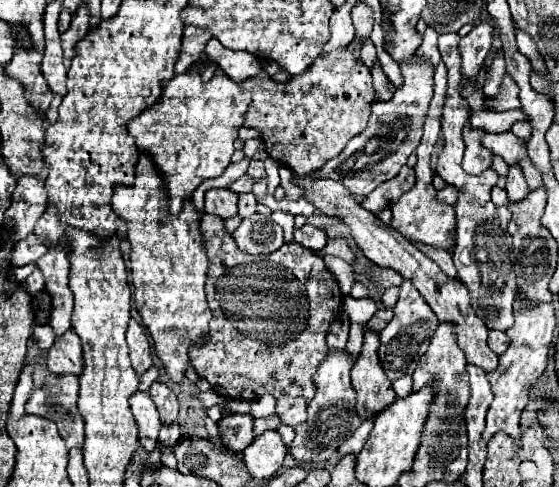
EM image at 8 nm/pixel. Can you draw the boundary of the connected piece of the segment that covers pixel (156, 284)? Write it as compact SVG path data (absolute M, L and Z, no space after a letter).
M141 153L139 157L135 185L119 185L115 189L113 211L127 223L135 307L153 339L155 355L163 361L165 373L173 383L181 383L189 367L189 345L207 343L211 321L211 311L203 289L209 259L205 255L205 245L199 231L201 215L195 211L191 201L185 201L185 207L177 217L169 215L165 183L147 153Z

